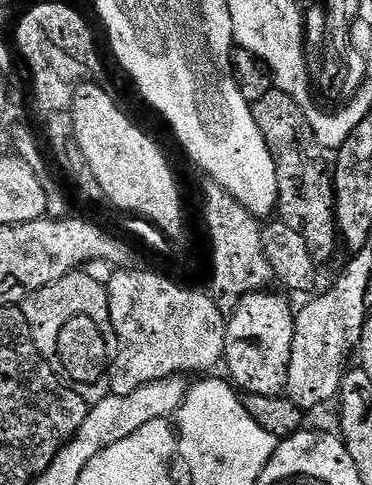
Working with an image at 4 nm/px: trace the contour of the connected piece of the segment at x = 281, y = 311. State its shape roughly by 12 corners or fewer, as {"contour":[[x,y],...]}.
{"contour":[[247,294],[227,319],[223,365],[244,394],[288,389],[294,306]]}

